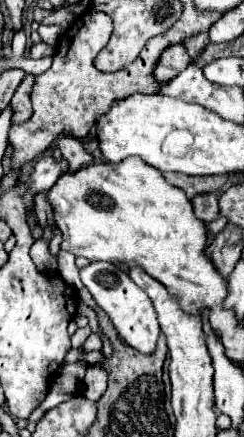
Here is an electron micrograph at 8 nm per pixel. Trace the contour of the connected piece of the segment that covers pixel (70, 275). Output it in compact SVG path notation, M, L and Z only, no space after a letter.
M60 250L60 254L58 254L58 272L60 272L62 280L66 280L66 284L74 286L76 290L82 290L84 286L82 286L82 282L78 278L78 268L76 268L74 260L76 260L74 254L68 254L68 252Z

